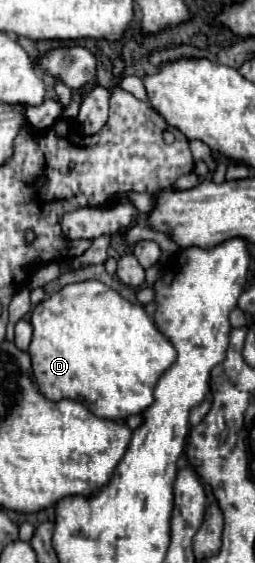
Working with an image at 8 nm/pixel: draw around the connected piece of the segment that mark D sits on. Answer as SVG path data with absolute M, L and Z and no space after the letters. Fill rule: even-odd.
M83 281L65 285L35 305L31 313L33 339L29 355L39 391L51 399L79 399L95 417L119 421L129 415L143 413L153 403L153 387L161 373L177 359L175 347L157 331L149 315L139 303L123 299L115 289L101 281Z

